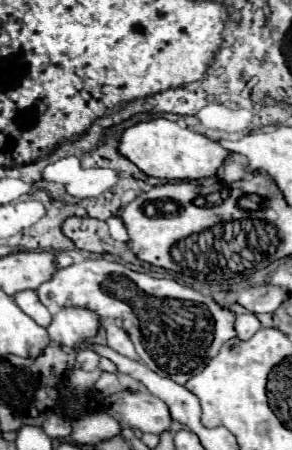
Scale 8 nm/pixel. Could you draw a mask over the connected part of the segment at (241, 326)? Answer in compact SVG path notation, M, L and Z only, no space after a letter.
M253 313L239 315L235 321L235 331L237 331L239 339L251 339L259 329L261 329L261 323L259 323L257 315L253 315Z

